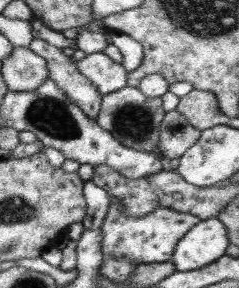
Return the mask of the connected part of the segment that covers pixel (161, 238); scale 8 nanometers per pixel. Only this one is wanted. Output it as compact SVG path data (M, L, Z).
M109 196L108 214L102 223L102 255L105 258L127 258L137 263L163 263L169 261L179 240L194 225L200 217L191 213L181 213L168 208L157 208L155 213L131 217L124 213L120 199Z

